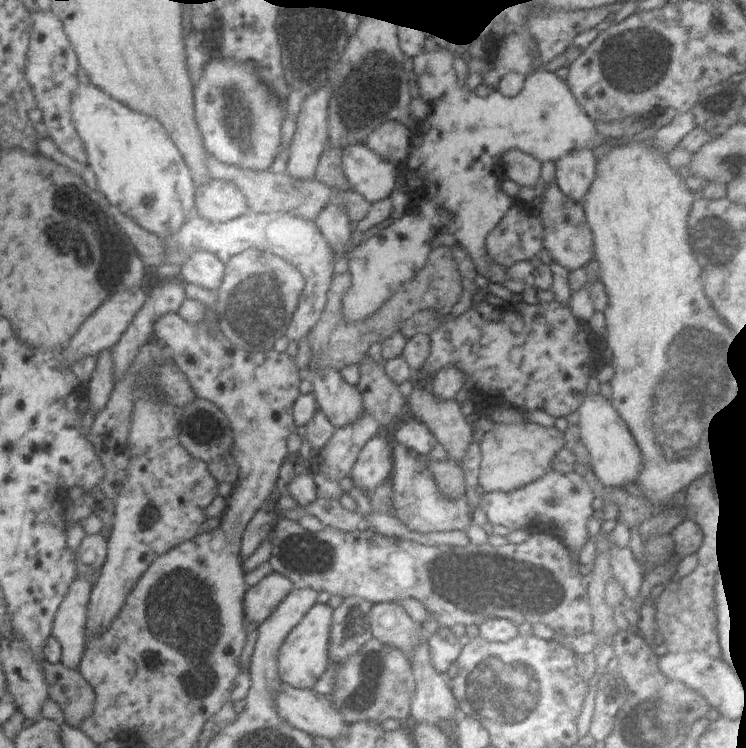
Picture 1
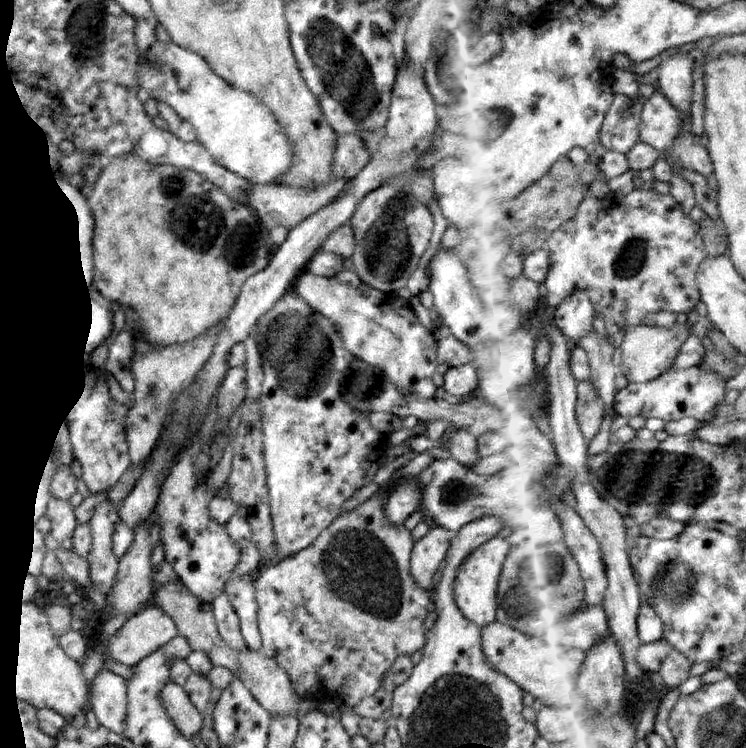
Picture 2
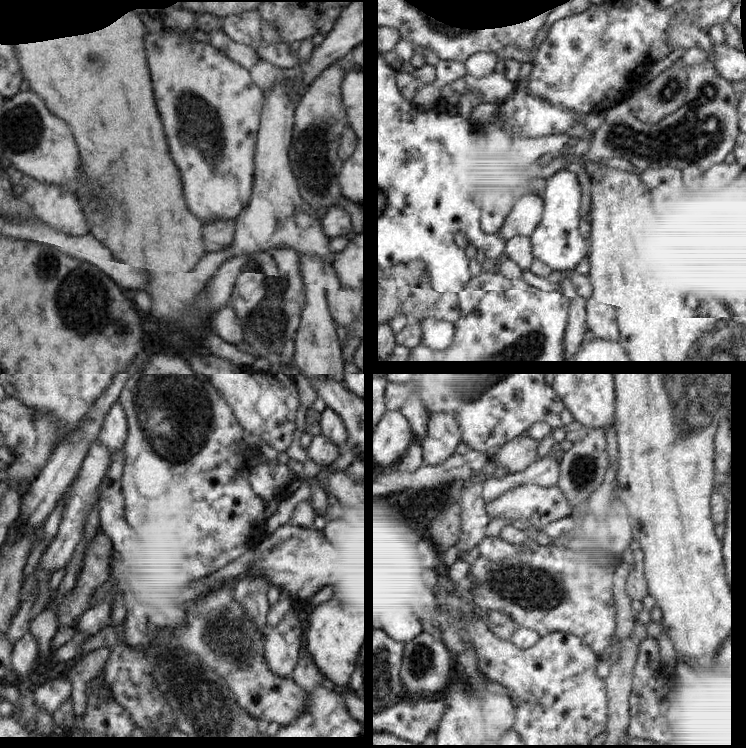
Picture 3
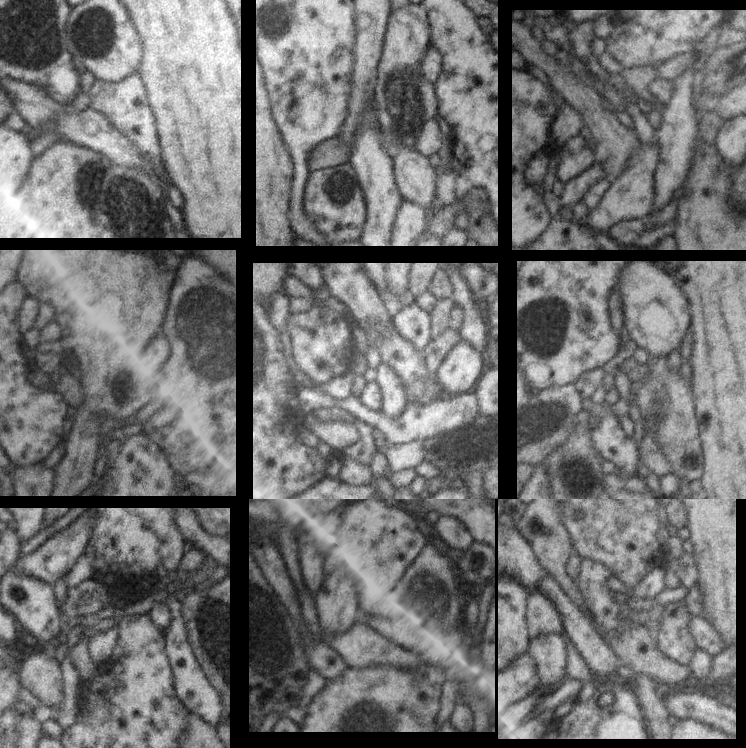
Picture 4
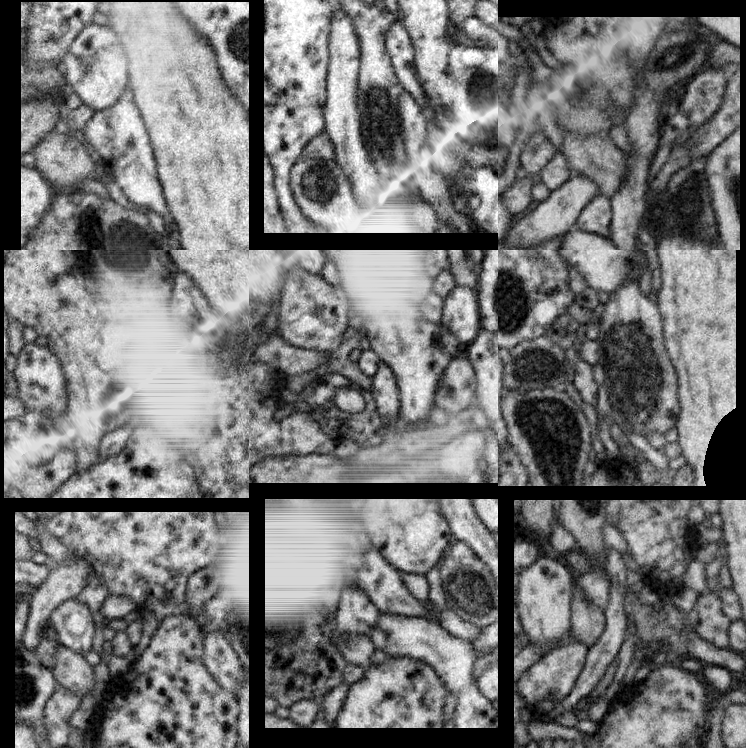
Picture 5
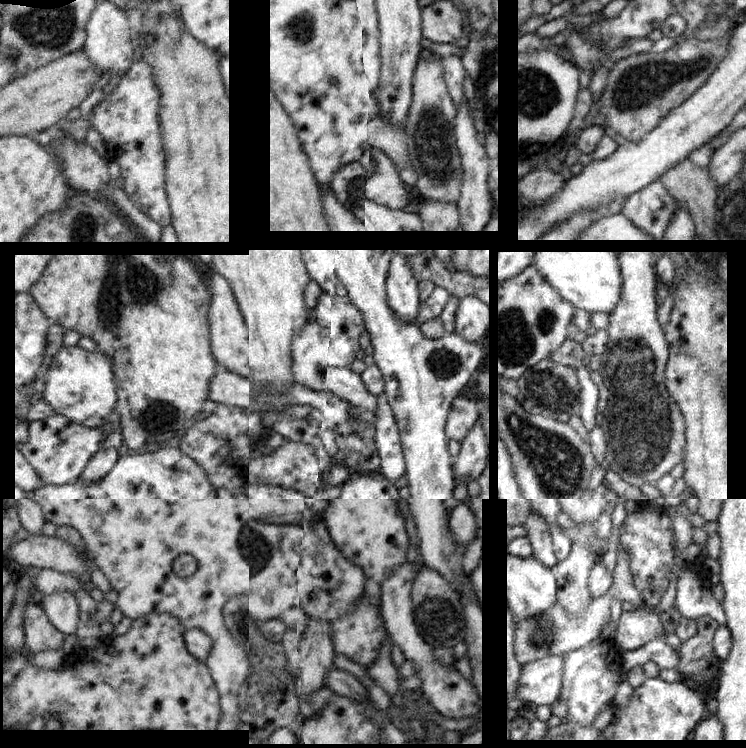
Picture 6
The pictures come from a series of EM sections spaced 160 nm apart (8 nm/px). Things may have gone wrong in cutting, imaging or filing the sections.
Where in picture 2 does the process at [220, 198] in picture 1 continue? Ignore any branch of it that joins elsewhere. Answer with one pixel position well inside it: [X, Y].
[353, 156]

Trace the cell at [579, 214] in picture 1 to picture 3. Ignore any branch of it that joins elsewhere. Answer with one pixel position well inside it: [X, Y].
[526, 216]

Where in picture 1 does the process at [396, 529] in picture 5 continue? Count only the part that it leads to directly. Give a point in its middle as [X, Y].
[306, 657]

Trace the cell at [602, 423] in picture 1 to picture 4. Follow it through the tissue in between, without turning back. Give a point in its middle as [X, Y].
[657, 313]

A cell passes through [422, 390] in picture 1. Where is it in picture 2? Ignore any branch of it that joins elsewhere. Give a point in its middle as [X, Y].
[603, 374]

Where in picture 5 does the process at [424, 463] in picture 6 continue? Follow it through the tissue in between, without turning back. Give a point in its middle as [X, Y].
[419, 352]

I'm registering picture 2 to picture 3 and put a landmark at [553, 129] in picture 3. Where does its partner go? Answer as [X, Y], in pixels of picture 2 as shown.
[675, 35]

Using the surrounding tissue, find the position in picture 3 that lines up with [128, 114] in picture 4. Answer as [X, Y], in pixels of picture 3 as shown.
[57, 208]

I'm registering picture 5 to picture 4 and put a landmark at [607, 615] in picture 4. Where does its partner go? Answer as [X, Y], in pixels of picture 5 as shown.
[647, 603]

